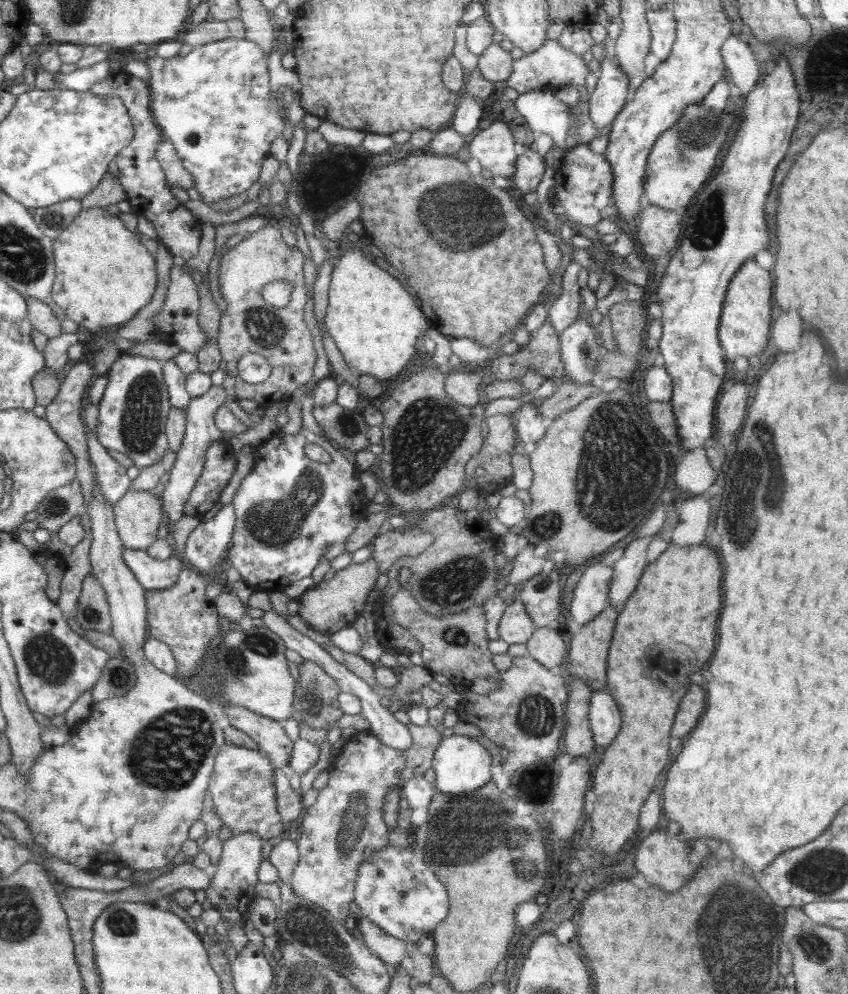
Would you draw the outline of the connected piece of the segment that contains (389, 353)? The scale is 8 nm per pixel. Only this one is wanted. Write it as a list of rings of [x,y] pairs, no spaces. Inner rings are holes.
[[[361,241],[349,244],[349,249],[333,262],[324,324],[356,375],[388,380],[404,370],[416,351],[416,344],[427,334],[429,323],[404,282],[362,251],[362,245]]]

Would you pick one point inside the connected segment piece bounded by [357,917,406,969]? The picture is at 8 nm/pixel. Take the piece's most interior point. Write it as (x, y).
(389, 949)

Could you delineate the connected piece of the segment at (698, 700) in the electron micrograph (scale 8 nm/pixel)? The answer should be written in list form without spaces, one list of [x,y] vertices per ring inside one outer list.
[[[692,684],[690,690],[686,692],[686,696],[680,702],[680,710],[676,714],[674,726],[672,726],[672,736],[674,738],[682,738],[686,736],[698,722],[698,718],[704,712],[704,698],[706,694],[702,692],[702,688],[698,684]]]

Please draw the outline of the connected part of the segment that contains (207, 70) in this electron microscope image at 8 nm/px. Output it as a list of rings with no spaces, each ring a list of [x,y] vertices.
[[[244,38],[217,40],[216,42],[210,42],[204,45],[197,45],[185,56],[176,55],[172,58],[162,58],[156,54],[154,57],[147,57],[141,60],[148,65],[148,71],[150,71],[150,78],[147,83],[150,87],[150,104],[154,122],[161,129],[164,140],[168,139],[174,145],[182,166],[194,177],[193,187],[200,192],[201,200],[207,205],[222,202],[236,194],[242,194],[242,192],[246,192],[254,182],[258,181],[262,162],[270,156],[270,144],[272,144],[278,136],[282,135],[282,130],[284,130],[285,124],[287,123],[282,102],[276,101],[275,98],[272,97],[273,92],[270,91],[267,57],[267,54],[255,42]]]

